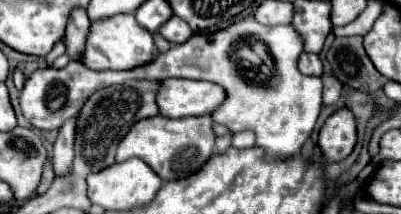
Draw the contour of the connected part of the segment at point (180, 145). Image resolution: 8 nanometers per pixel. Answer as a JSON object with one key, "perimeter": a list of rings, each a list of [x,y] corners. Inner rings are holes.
{"perimeter":[[[153,116],[139,120],[139,124],[135,124],[131,132],[121,140],[117,148],[117,162],[123,162],[127,158],[141,158],[163,180],[179,180],[187,178],[189,174],[195,174],[213,156],[213,152],[215,152],[215,134],[211,116],[195,116],[179,120]]]}

